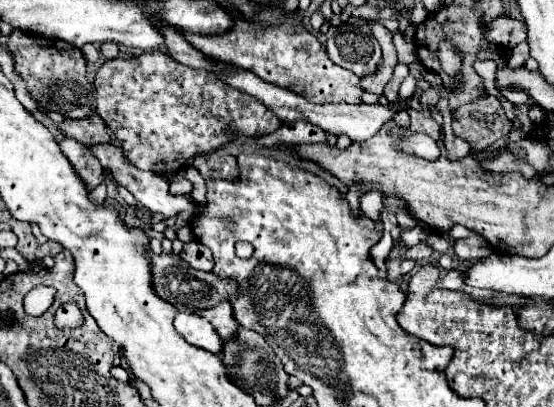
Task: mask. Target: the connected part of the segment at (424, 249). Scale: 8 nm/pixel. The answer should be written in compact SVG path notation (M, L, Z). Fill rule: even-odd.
M421 242L421 244L417 244L417 246L407 248L401 258L403 258L403 260L415 260L415 262L427 262L427 260L431 258L431 254L433 254L433 250L431 250L425 242Z

